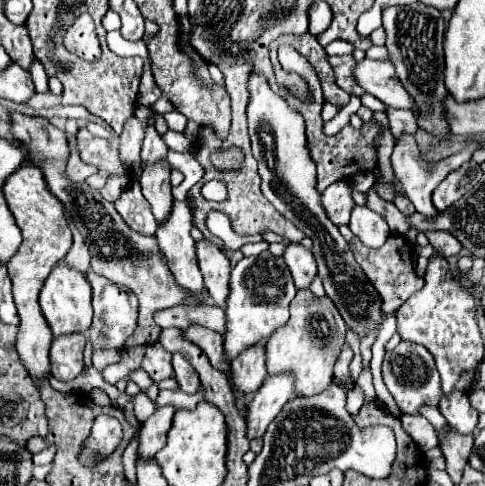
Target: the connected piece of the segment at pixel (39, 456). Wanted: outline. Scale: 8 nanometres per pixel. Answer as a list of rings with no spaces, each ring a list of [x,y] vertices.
[[[51,445],[44,450],[33,454],[32,461],[35,465],[43,466],[52,462],[56,452],[56,447]]]

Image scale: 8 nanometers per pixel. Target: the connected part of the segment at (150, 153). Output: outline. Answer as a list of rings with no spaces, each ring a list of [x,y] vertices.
[[[147,126],[143,146],[141,146],[141,158],[151,162],[157,158],[165,158],[165,154],[167,154],[167,144],[163,142],[163,138],[157,134],[153,126]]]

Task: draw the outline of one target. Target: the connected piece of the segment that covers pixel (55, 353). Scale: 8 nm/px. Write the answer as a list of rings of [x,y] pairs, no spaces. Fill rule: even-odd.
[[[63,334],[57,336],[51,344],[49,362],[51,362],[51,374],[57,380],[73,380],[83,370],[83,348],[87,344],[87,336],[77,334]]]

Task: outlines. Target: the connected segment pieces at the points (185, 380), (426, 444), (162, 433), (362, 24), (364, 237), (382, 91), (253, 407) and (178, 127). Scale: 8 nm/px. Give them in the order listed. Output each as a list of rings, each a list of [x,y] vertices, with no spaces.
[[[173,354],[173,370],[175,370],[175,378],[179,382],[179,388],[183,392],[197,392],[199,390],[199,386],[201,386],[199,374],[181,354]]]
[[[415,414],[415,416],[401,416],[401,422],[403,422],[403,428],[409,432],[409,436],[417,442],[417,446],[427,452],[431,448],[435,448],[439,444],[439,438],[437,438],[437,432],[433,428],[433,424],[421,416],[421,414]]]
[[[161,406],[143,422],[143,428],[139,434],[141,456],[155,456],[161,450],[161,446],[165,446],[167,434],[173,426],[173,414],[175,414],[175,406]]]
[[[369,10],[365,12],[361,18],[359,18],[359,24],[357,24],[357,32],[361,36],[369,36],[375,28],[381,26],[381,14],[379,10]]]
[[[367,206],[353,208],[349,228],[369,248],[381,248],[391,234],[385,218],[379,216],[377,212],[369,210]]]
[[[365,58],[363,62],[358,61],[355,78],[365,88],[365,92],[373,94],[387,106],[413,110],[413,98],[401,86],[401,80],[397,78],[393,64],[389,60],[377,62],[377,60]]]
[[[273,374],[267,376],[247,406],[249,426],[247,436],[259,438],[271,424],[271,420],[281,412],[285,402],[295,396],[295,378],[293,374]]]
[[[173,110],[173,112],[165,114],[165,120],[167,120],[169,130],[175,130],[175,132],[185,132],[185,128],[187,128],[187,118],[185,118],[181,112],[177,112],[177,110]]]

